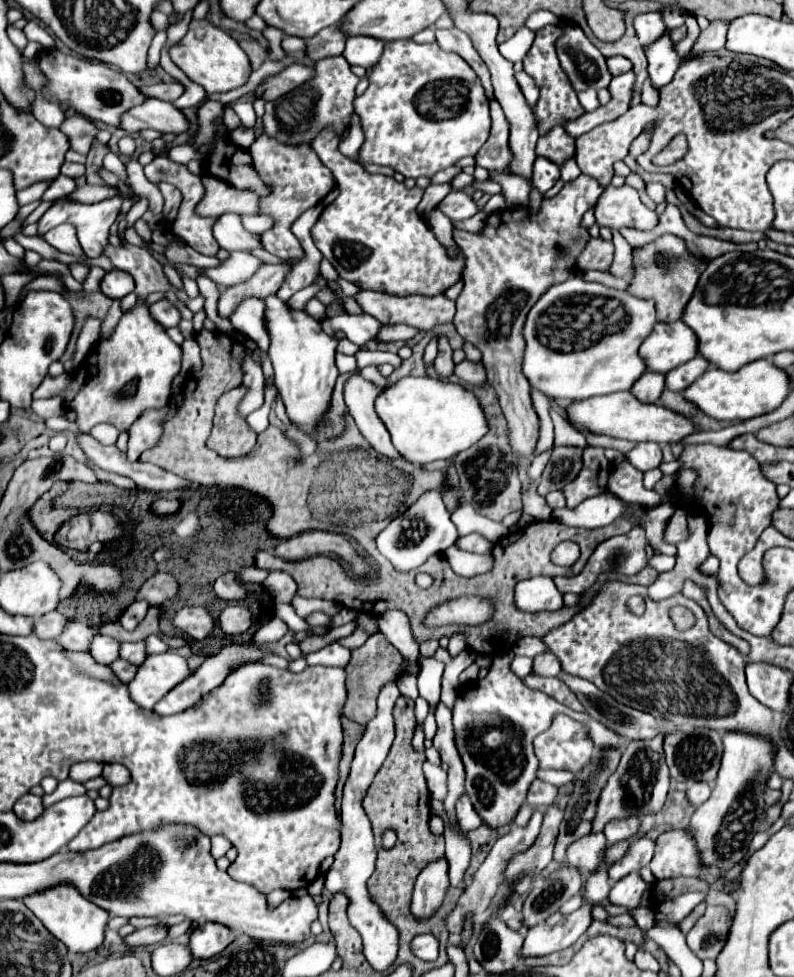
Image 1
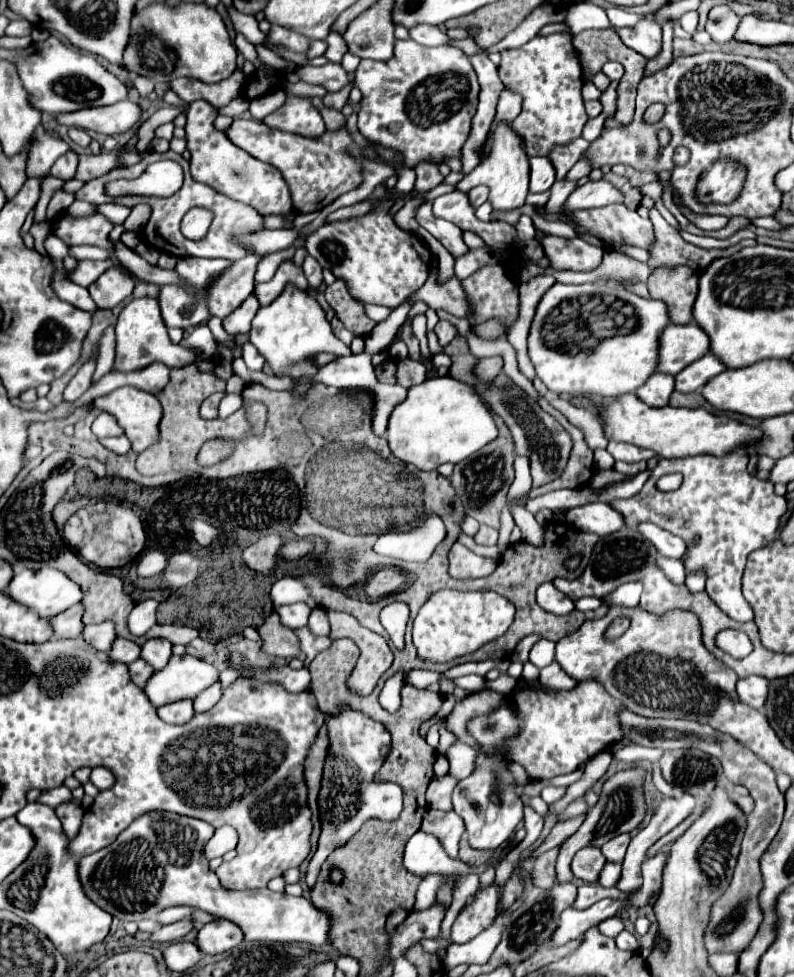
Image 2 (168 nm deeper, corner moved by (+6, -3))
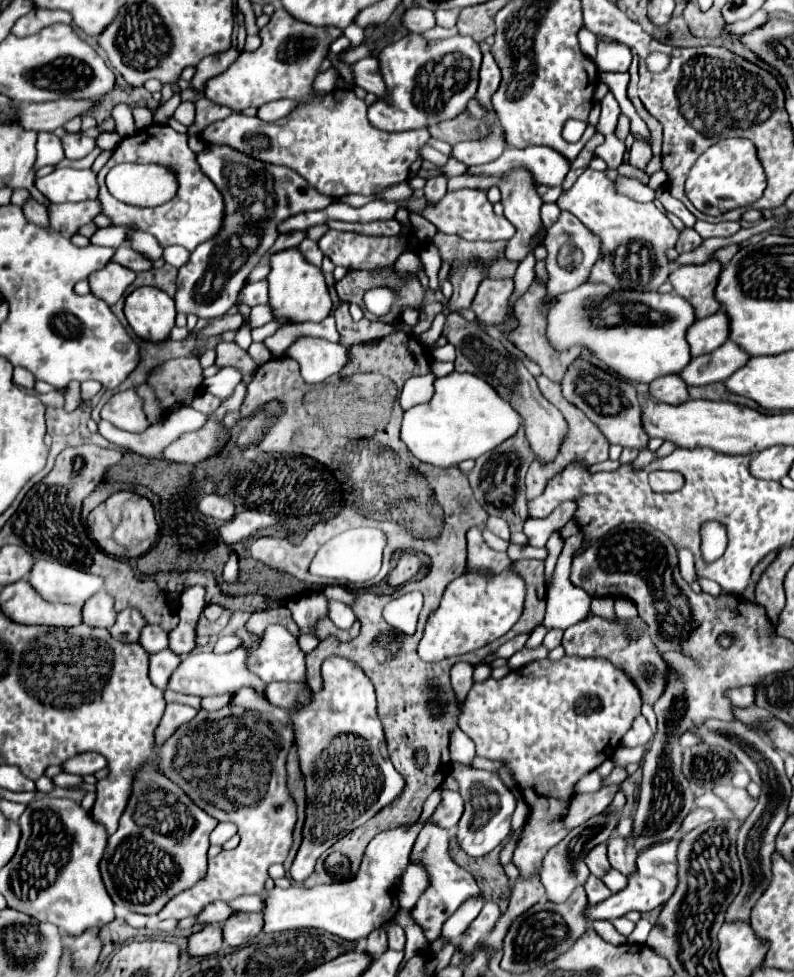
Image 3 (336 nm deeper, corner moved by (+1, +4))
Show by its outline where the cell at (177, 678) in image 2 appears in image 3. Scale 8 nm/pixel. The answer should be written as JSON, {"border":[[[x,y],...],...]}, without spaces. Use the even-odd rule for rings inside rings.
{"border":[[[240,646],[240,648],[236,648],[232,652],[226,652],[226,654],[190,652],[180,662],[176,672],[172,674],[172,678],[168,682],[168,688],[176,690],[180,694],[192,694],[192,696],[198,696],[198,698],[216,696],[216,694],[232,694],[234,696],[242,686],[254,688],[256,692],[264,694],[266,692],[266,684],[260,678],[256,678],[256,674],[252,674],[248,670],[248,666],[246,666],[248,652],[250,652],[250,648],[246,648],[246,646]]]}

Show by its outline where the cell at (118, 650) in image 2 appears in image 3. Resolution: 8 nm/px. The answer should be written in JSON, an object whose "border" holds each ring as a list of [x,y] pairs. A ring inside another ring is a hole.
{"border":[[[146,626],[140,634],[140,644],[144,646],[144,650],[148,650],[150,654],[160,652],[164,648],[168,648],[168,632],[160,626]]]}

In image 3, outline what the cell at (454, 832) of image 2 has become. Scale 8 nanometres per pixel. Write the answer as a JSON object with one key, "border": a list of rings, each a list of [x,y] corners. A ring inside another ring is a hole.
{"border":[[[428,824],[422,828],[422,832],[418,834],[418,840],[412,848],[410,860],[414,864],[422,864],[428,870],[428,890],[424,890],[424,894],[420,896],[420,900],[416,902],[416,906],[412,908],[410,916],[412,920],[422,928],[424,936],[428,942],[434,942],[440,936],[440,928],[442,924],[468,900],[474,896],[480,896],[480,888],[476,884],[476,880],[472,878],[470,872],[462,870],[448,854],[448,842],[450,842],[450,834],[448,830],[438,828],[436,824]]]}

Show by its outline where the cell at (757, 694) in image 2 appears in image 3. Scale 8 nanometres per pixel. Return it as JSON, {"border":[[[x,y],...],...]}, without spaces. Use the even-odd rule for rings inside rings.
{"border":[[[740,686],[736,690],[728,690],[728,698],[730,698],[732,706],[748,708],[754,704],[754,688],[752,686]]]}

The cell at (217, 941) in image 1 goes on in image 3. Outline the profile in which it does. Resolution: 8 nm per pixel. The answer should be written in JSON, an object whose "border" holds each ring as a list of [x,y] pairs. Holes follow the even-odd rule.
{"border":[[[236,912],[224,922],[224,942],[228,946],[242,946],[248,940],[256,938],[262,930],[262,914]]]}

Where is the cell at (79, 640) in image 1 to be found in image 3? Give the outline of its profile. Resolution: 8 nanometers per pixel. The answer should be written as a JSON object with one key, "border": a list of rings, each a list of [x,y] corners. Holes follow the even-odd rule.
{"border":[[[122,610],[116,618],[116,624],[110,628],[112,636],[122,642],[138,642],[140,640],[140,630],[146,626],[144,616],[140,610]]]}

